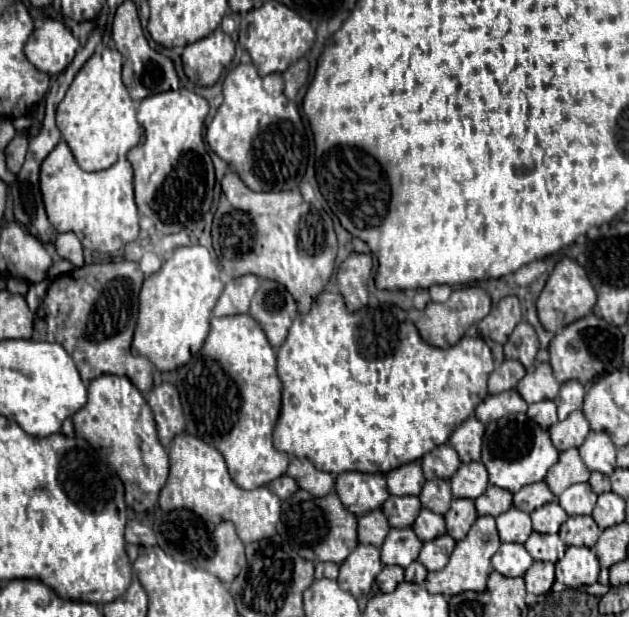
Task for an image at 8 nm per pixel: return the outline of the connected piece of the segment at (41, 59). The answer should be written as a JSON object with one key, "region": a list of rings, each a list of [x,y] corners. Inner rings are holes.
{"region":[[[47,20],[29,36],[25,44],[25,56],[37,70],[55,76],[67,68],[79,46],[79,40],[65,24]]]}

